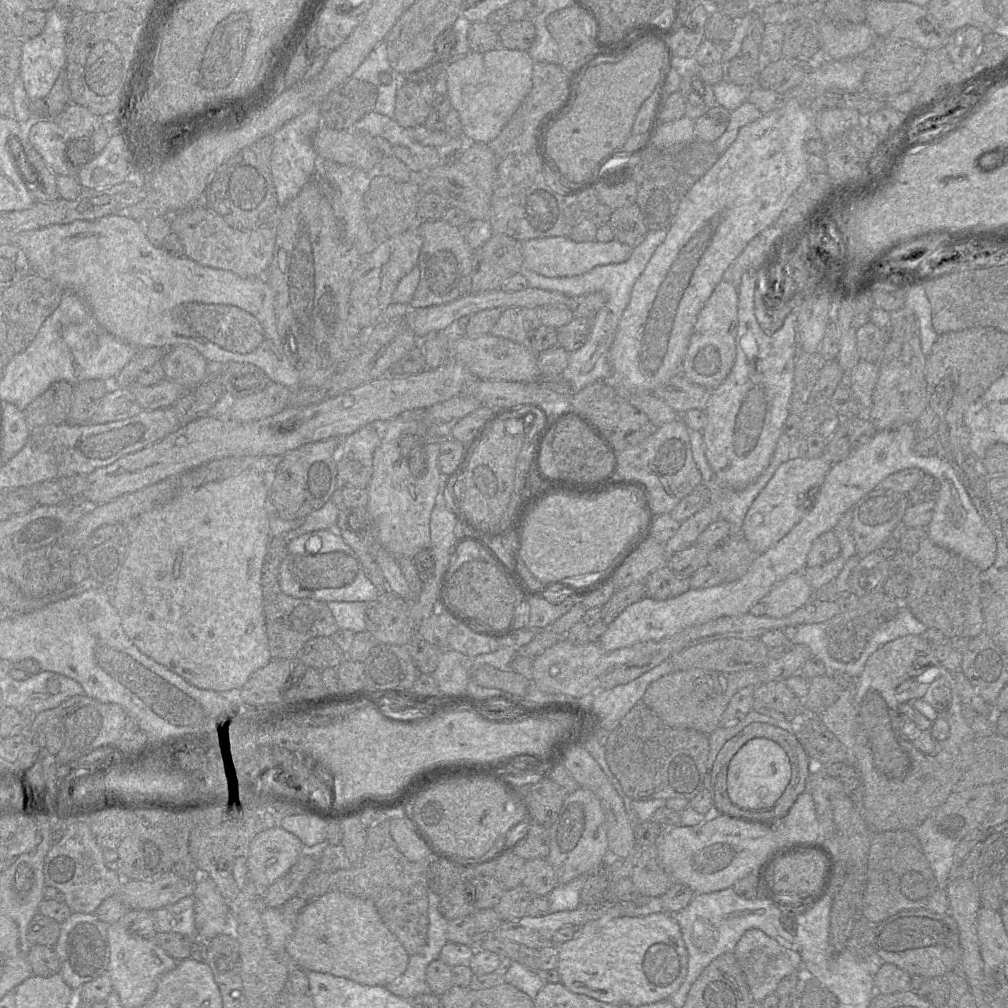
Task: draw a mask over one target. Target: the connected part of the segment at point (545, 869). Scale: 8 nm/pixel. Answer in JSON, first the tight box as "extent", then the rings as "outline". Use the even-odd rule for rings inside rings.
{"extent":[522,858,558,896],"outline":[[[537,858],[526,861],[522,885],[535,896],[547,896],[558,885],[558,880],[549,862]]]}

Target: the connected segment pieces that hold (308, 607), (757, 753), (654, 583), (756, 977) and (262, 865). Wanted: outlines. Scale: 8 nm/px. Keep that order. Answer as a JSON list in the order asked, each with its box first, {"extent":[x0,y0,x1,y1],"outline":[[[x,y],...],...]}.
[{"extent":[263,536,339,659],"outline":[[[272,536],[263,564],[264,615],[272,659],[295,658],[308,640],[316,637],[331,637],[339,629],[326,602],[312,598],[294,598],[281,591],[278,575],[287,543],[288,539],[285,536]]]},{"extent":[727,738,792,810],"outline":[[[753,738],[743,745],[728,766],[727,793],[738,807],[747,810],[767,810],[775,805],[790,783],[792,768],[785,750],[767,738]]]},{"extent":[644,566,690,600],"outline":[[[662,566],[650,573],[644,580],[646,597],[666,600],[690,590],[689,578],[678,577],[668,566]]]},{"extent":[735,930,802,1003],"outline":[[[747,930],[738,941],[735,957],[742,969],[755,1002],[761,1003],[768,995],[775,993],[781,980],[790,973],[802,968],[802,958],[797,951],[780,945],[762,930]]]},{"extent":[248,826,305,889],"outline":[[[280,826],[265,828],[251,840],[248,868],[252,881],[265,889],[282,877],[304,854],[305,847],[294,834]]]}]

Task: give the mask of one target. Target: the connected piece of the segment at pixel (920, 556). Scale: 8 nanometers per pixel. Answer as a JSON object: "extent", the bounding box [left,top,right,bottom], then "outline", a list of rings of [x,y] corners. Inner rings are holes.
{"extent":[902,538,984,639],"outline":[[[928,538],[918,551],[911,555],[908,572],[909,590],[902,602],[917,620],[928,628],[940,630],[947,639],[954,637],[974,638],[984,632],[981,608],[982,571],[962,556],[936,545]]]}

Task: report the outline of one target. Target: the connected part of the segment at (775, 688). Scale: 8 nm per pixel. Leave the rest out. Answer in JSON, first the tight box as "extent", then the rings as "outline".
{"extent":[753,681,803,719],"outline":[[[770,681],[756,687],[753,710],[770,716],[781,713],[793,719],[803,712],[803,699],[796,696],[785,681]]]}

